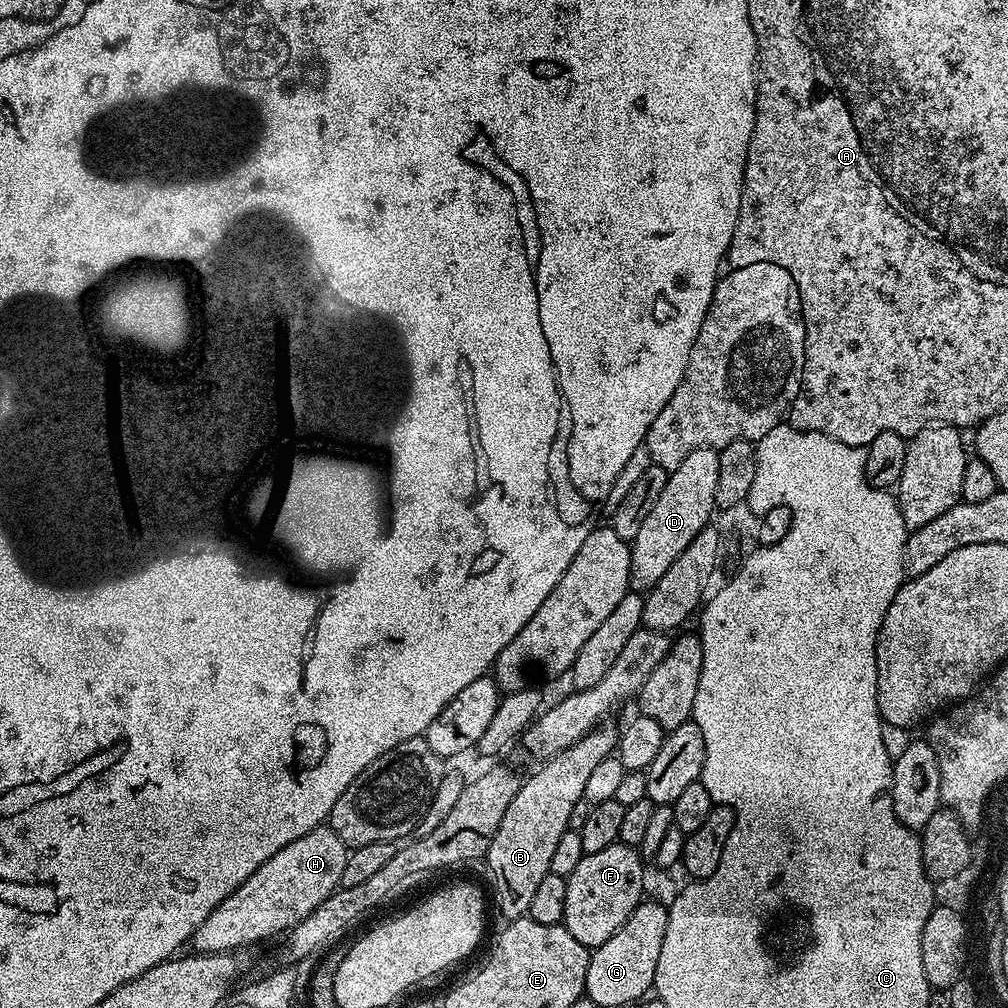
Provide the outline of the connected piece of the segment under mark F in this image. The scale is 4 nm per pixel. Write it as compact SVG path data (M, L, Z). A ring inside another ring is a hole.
M617 842L606 846L606 850L585 854L582 862L574 866L574 874L566 877L564 928L590 950L602 946L606 938L614 938L622 922L626 922L626 918L630 918L632 911L640 905L644 896L645 871L646 864L639 851L628 844Z

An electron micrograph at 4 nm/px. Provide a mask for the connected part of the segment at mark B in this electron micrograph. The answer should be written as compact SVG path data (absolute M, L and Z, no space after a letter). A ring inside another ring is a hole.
M601 723L587 736L574 742L574 746L543 761L540 769L529 780L525 779L518 794L514 794L514 802L510 802L510 807L506 809L486 857L488 872L492 875L492 888L496 891L496 904L505 921L528 915L528 907L537 887L550 872L550 862L558 841L568 831L570 814L576 803L584 799L590 773L597 768L598 762L602 762L602 758L615 753L617 739L617 725Z

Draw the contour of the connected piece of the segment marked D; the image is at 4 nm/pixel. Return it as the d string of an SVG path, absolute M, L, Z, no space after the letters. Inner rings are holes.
M699 448L694 454L682 458L682 466L668 473L666 486L646 522L642 522L638 534L630 541L632 557L630 558L630 578L628 586L631 591L646 594L670 570L670 565L678 559L678 554L698 538L703 528L709 527L708 520L716 508L716 487L718 486L719 451L714 448Z

